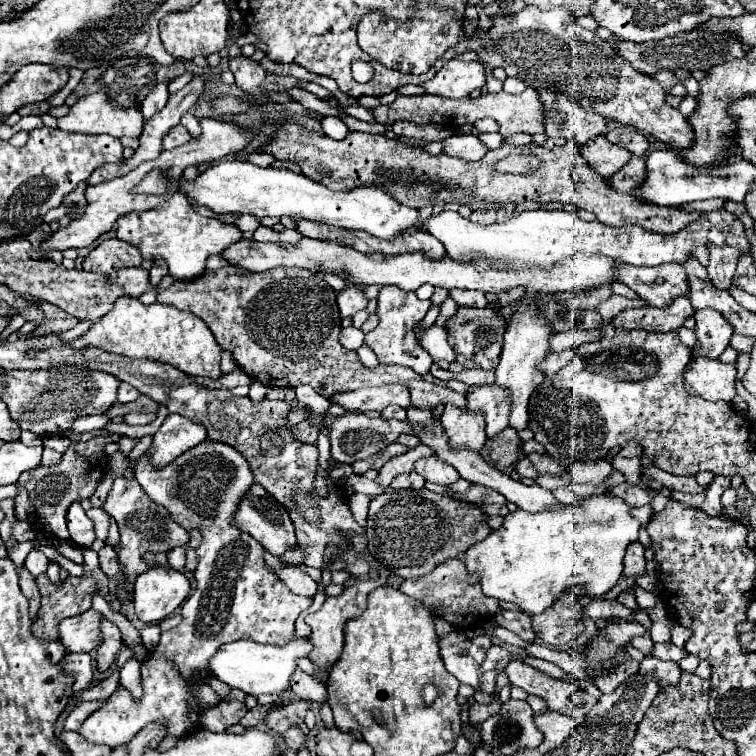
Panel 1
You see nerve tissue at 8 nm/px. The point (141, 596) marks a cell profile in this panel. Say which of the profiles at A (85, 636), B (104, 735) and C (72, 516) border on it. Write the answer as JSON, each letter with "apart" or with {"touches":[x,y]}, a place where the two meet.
{"A":"apart","B":{"touches":[186,599]},"C":"apart"}

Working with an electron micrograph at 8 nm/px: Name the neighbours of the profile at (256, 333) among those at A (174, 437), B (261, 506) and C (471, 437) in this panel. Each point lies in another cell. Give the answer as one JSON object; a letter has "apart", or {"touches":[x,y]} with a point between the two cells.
{"A":"apart","B":"apart","C":{"touches":[456,405]}}

